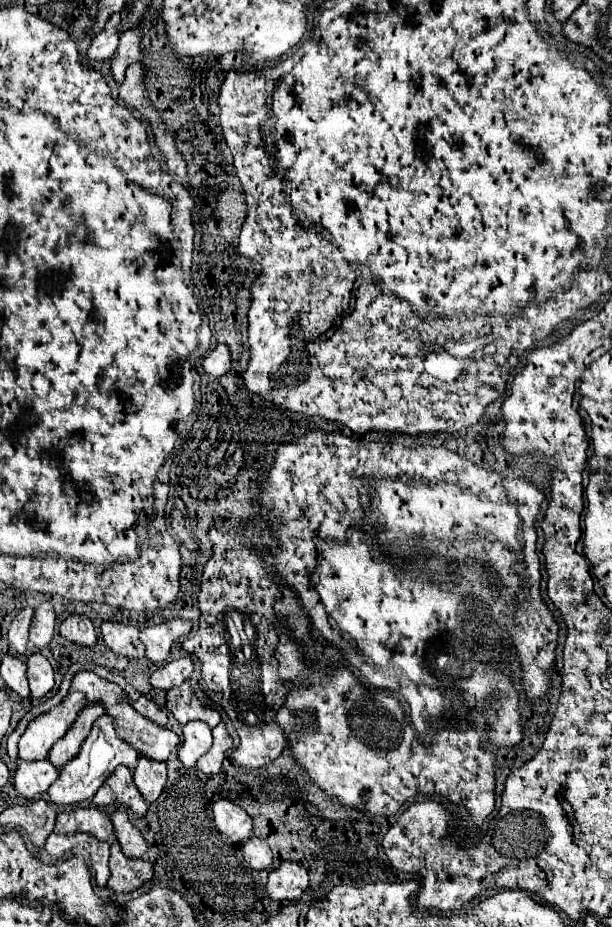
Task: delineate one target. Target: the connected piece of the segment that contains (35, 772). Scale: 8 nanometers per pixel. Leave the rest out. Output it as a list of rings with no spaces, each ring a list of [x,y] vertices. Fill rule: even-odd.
[[[21,761],[13,775],[13,785],[23,799],[33,799],[43,795],[57,775],[59,771],[49,761]]]

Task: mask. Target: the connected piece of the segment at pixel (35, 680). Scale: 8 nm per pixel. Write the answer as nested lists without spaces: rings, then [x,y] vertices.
[[[33,653],[27,659],[27,677],[31,687],[31,697],[41,699],[45,697],[53,687],[53,667],[41,653]]]

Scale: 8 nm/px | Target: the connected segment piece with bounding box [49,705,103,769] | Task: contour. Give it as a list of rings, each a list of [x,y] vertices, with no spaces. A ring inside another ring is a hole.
[[[89,705],[87,709],[83,709],[83,713],[77,717],[75,725],[67,731],[67,735],[63,739],[59,739],[51,753],[49,753],[49,761],[61,769],[63,765],[67,765],[81,749],[83,739],[89,735],[93,723],[103,715],[103,707],[101,705]]]

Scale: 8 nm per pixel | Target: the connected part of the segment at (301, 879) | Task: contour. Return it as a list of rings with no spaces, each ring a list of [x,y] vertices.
[[[283,861],[277,869],[269,873],[265,889],[273,901],[295,901],[301,897],[307,885],[307,869],[295,861]]]

